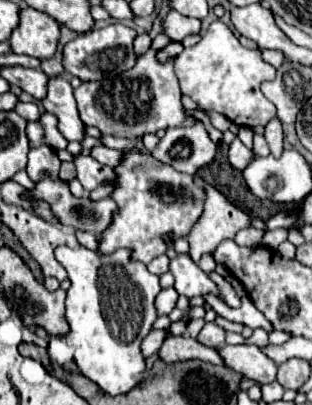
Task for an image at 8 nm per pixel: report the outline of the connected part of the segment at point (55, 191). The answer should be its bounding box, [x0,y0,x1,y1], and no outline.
[32,178,116,234]

